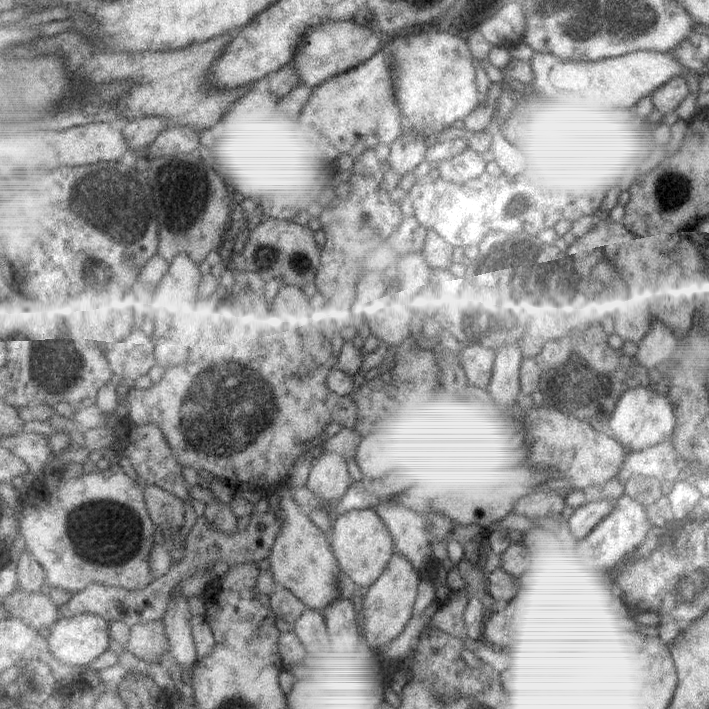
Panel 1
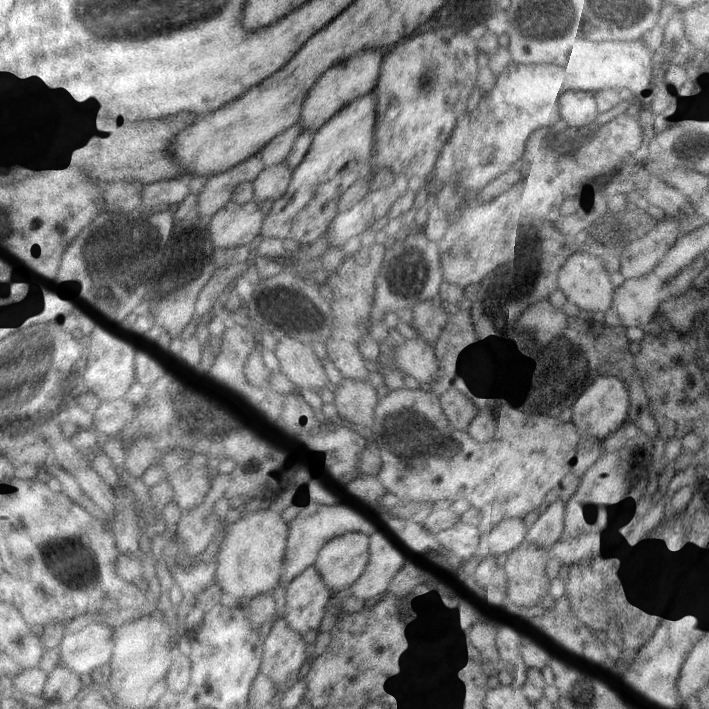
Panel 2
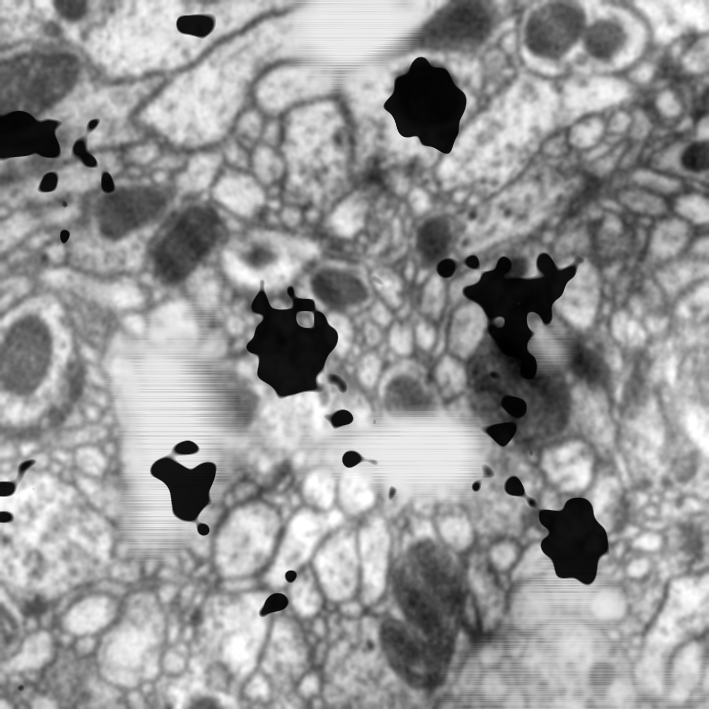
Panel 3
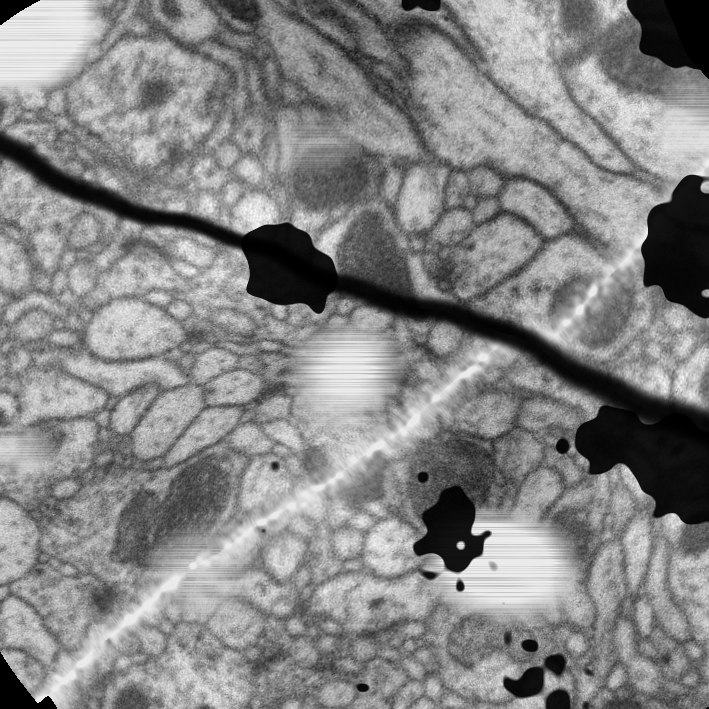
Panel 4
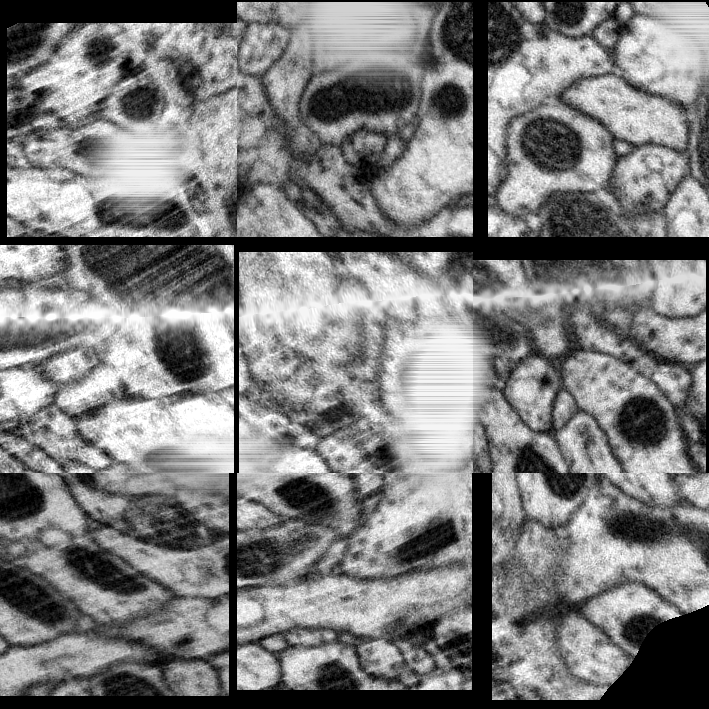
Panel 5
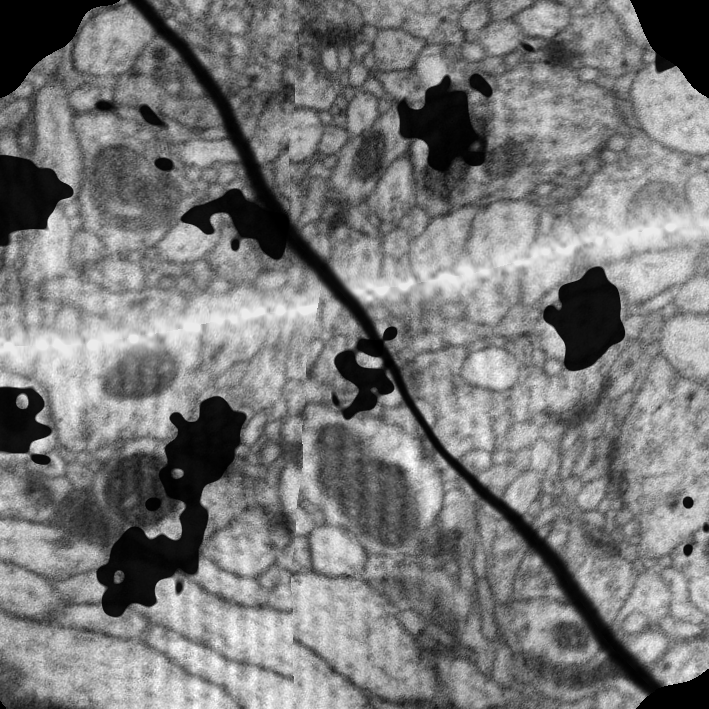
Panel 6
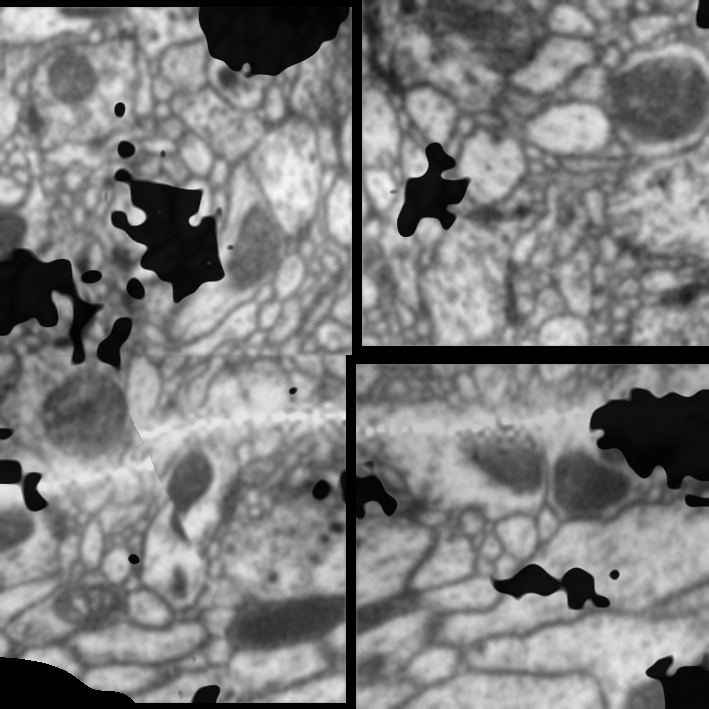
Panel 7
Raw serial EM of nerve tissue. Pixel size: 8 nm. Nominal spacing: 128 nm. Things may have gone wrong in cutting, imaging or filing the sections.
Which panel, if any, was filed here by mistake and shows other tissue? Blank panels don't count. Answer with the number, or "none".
5

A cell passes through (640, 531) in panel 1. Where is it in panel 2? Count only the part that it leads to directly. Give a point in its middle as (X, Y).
(598, 496)

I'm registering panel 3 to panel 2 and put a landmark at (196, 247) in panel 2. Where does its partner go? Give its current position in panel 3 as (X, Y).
(219, 211)

